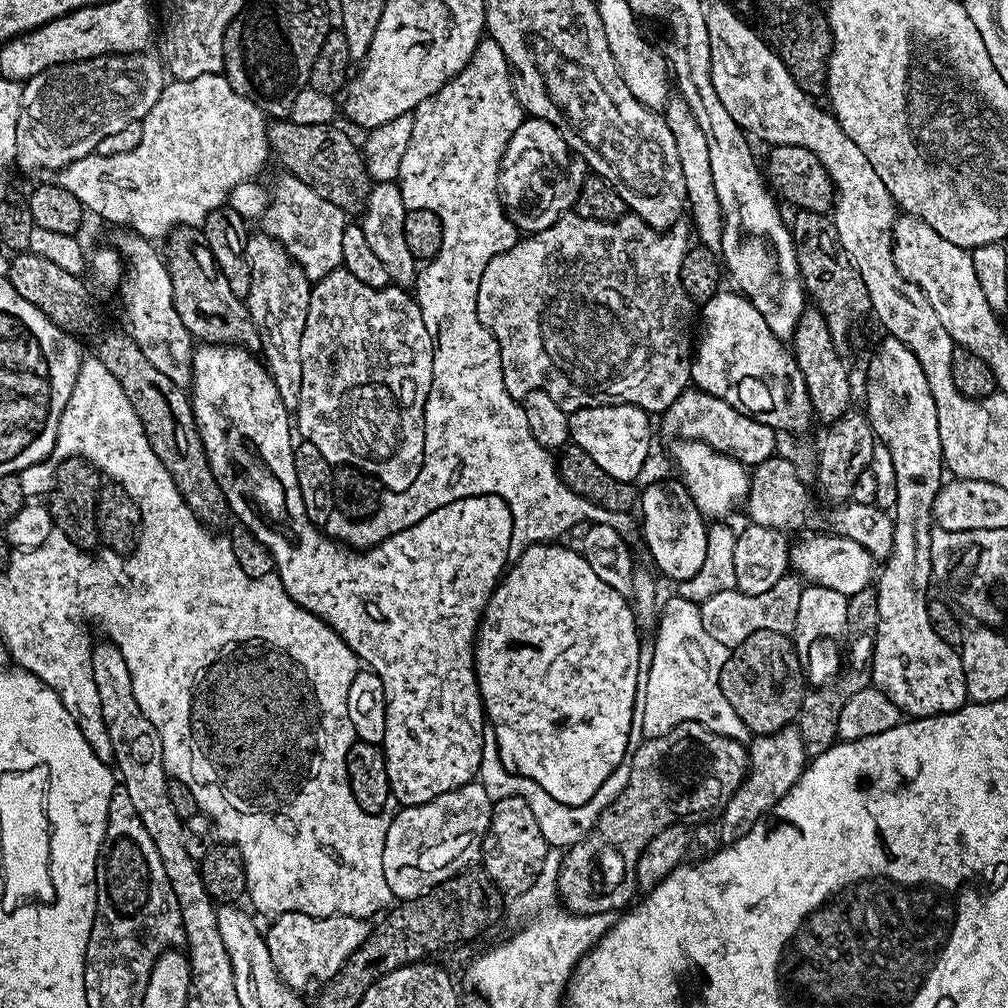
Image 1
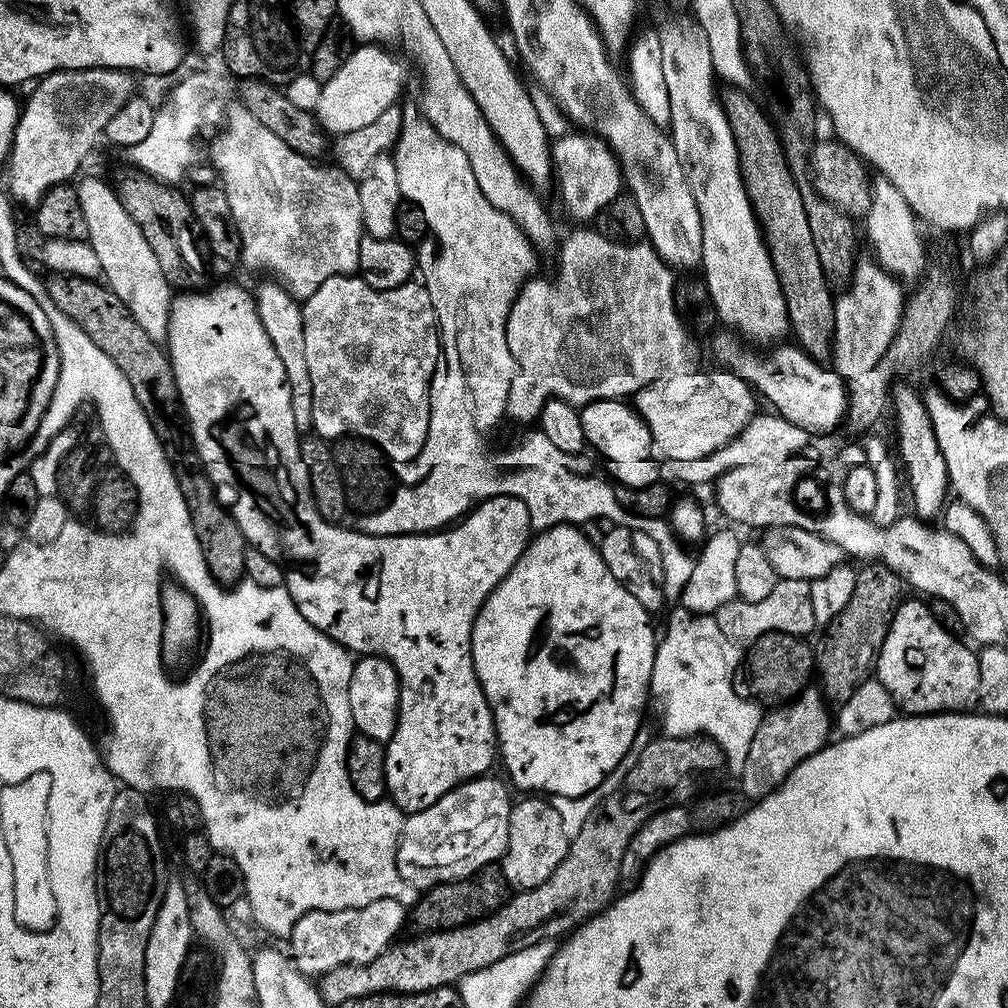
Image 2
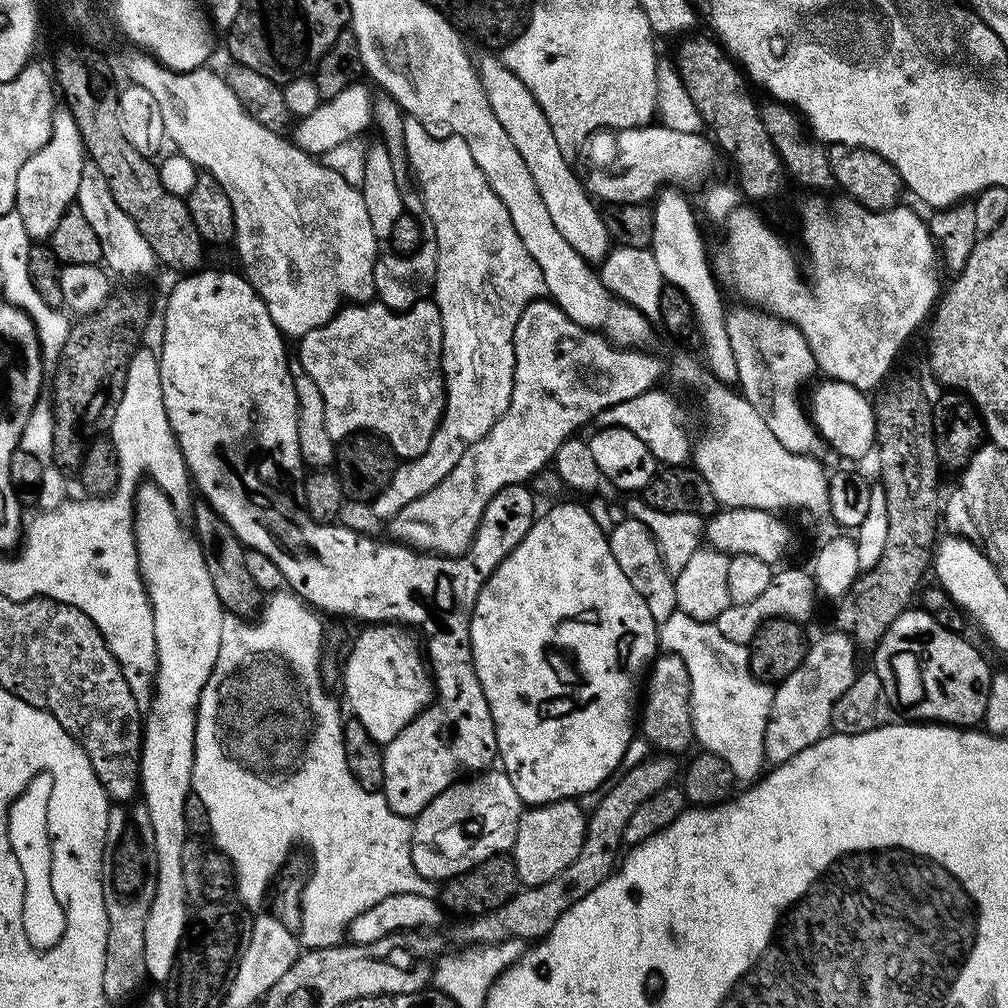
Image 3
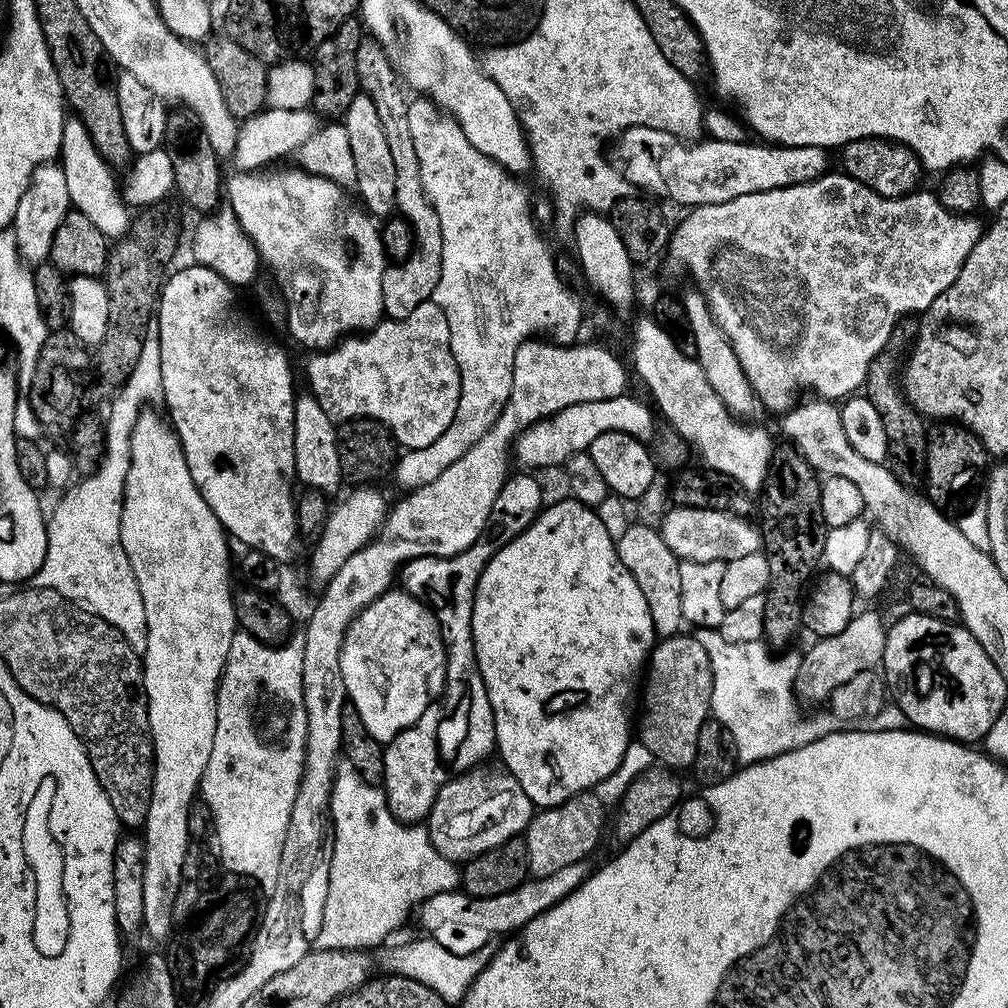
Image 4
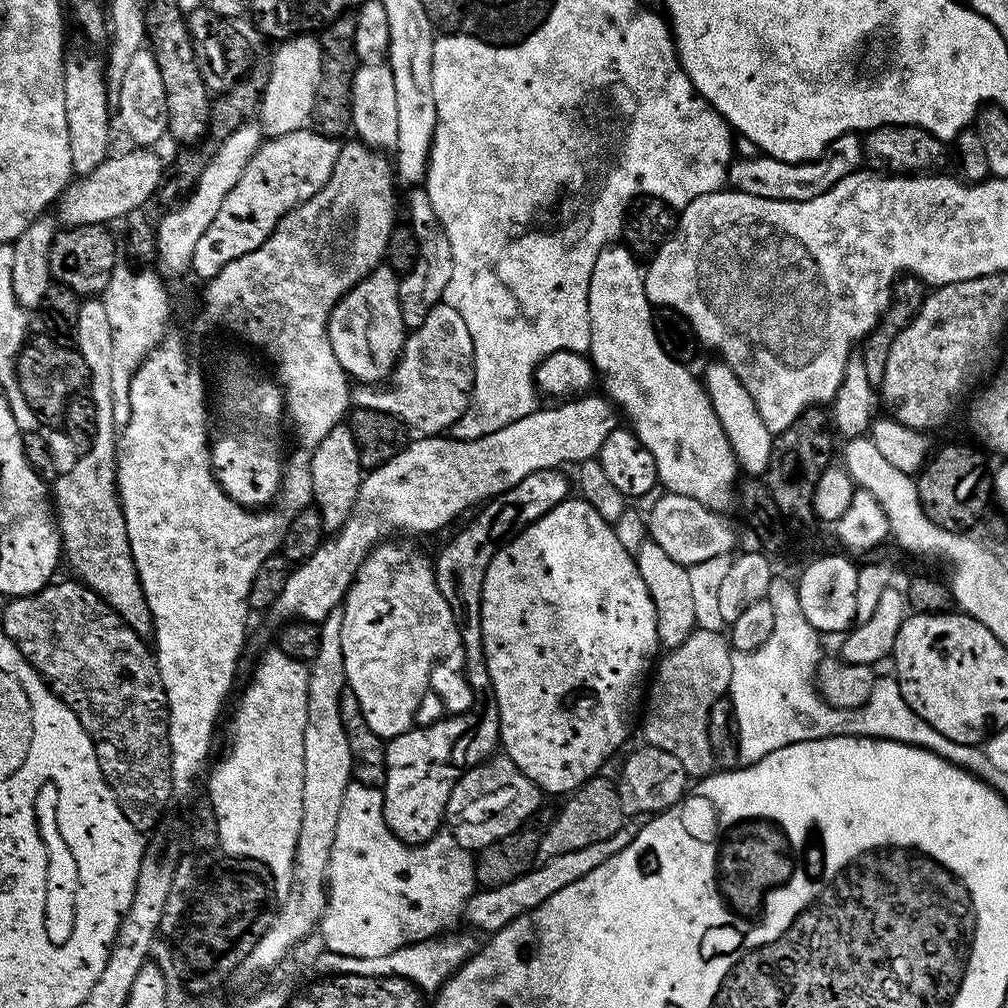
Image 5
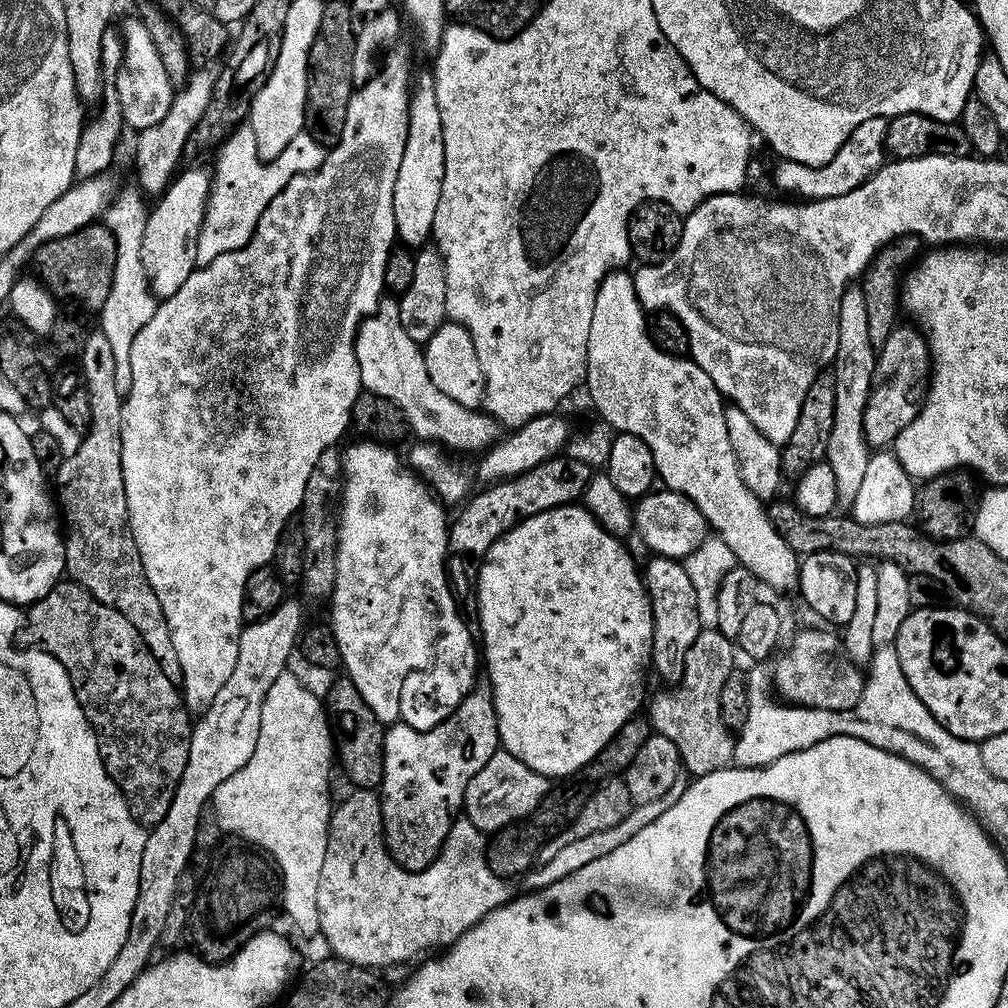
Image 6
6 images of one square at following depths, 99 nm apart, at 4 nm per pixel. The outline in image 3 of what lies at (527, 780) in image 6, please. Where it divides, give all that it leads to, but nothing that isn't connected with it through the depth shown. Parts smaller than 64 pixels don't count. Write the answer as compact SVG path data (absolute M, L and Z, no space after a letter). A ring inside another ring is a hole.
M485 770L457 779L415 817L410 845L412 865L425 880L447 882L472 865L511 849L522 805L508 773L492 771Z

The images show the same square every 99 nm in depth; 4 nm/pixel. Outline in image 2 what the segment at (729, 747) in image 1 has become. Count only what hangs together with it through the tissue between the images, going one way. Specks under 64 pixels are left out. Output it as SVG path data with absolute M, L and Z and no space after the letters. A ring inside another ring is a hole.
M703 734L694 736L666 736L660 740L649 739L648 745L638 754L638 762L627 769L624 780L616 787L614 794L605 796L604 801L595 808L582 822L582 830L571 837L566 858L558 862L558 870L542 882L537 888L525 888L509 895L508 899L496 912L491 912L486 918L475 924L463 924L445 932L420 932L413 940L392 942L384 952L368 964L342 965L332 969L318 980L320 997L325 1005L339 1006L347 1000L357 1000L363 996L375 996L381 992L395 992L397 994L411 994L413 992L429 992L435 988L446 988L459 985L460 980L468 974L482 970L499 959L506 958L514 951L524 947L534 946L540 941L555 941L555 936L564 938L577 926L604 911L617 895L616 884L621 883L620 863L626 846L637 835L640 827L647 825L657 812L665 807L664 799L669 796L676 804L687 805L701 791L700 784L704 784L719 768L725 767L724 753L713 740Z

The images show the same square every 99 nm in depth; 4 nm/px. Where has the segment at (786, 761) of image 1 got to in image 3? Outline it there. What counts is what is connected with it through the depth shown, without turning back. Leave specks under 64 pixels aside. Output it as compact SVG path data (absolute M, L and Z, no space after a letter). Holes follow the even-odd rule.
M831 630L811 641L806 658L785 680L775 685L772 693L772 713L764 735L764 759L769 765L784 764L794 754L823 740L832 727L834 702L850 690L850 682L858 675L856 652L858 645L846 632Z

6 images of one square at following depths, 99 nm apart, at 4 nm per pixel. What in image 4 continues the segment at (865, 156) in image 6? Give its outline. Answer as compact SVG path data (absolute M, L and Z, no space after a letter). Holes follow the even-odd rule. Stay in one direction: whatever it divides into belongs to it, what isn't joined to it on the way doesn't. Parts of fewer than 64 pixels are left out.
M627 128L619 137L620 145L616 148L615 159L622 165L629 185L636 187L637 184L645 188L640 190L653 197L665 196L676 204L687 206L730 202L730 198L742 198L742 194L758 194L810 182L825 175L830 168L830 152L827 148L786 148L768 142L747 144L743 139L738 142L704 139L681 142L677 137L657 128Z

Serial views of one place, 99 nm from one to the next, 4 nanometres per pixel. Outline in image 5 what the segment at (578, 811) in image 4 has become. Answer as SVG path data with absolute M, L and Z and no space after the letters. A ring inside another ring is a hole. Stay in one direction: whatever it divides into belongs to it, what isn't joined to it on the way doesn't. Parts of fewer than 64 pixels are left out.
M597 774L585 784L580 785L560 808L560 813L552 820L552 825L543 829L540 838L540 856L549 860L554 854L566 854L566 850L578 850L582 846L590 846L590 842L602 842L602 838L610 838L614 830L624 825L625 815L622 802L616 793L615 783L607 780L604 774Z

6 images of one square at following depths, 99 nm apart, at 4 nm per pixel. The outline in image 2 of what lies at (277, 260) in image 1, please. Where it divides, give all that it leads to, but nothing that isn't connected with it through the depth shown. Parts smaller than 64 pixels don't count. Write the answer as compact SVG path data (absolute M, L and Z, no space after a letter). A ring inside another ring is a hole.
M268 282L260 289L255 289L256 313L262 320L262 330L270 338L270 346L286 369L286 378L290 386L290 402L294 406L294 422L301 434L312 432L314 414L314 390L310 386L310 369L306 367L306 334L304 333L304 314L301 305L284 289L279 282Z

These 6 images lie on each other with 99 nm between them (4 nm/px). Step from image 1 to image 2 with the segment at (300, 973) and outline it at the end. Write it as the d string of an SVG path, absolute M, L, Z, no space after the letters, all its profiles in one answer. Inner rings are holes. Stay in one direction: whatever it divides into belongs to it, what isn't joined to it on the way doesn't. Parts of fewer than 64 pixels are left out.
M382 898L366 906L336 911L308 911L296 920L288 935L290 956L296 968L307 976L325 975L342 965L368 964L380 956L406 924L407 907L396 899Z

